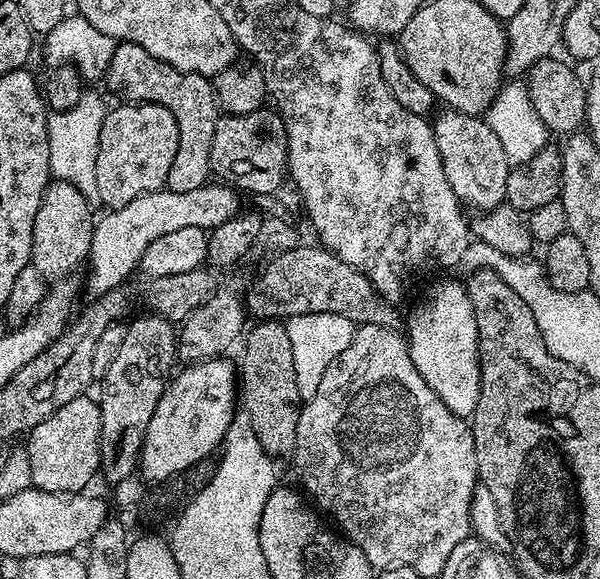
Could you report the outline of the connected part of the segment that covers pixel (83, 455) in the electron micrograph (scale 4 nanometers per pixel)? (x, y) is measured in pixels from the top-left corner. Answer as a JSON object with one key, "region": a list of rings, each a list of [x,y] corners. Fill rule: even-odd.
{"region":[[[91,396],[70,399],[66,407],[58,407],[50,419],[38,423],[27,434],[26,450],[30,463],[32,484],[46,492],[79,493],[89,488],[92,476],[100,473],[100,407]]]}

